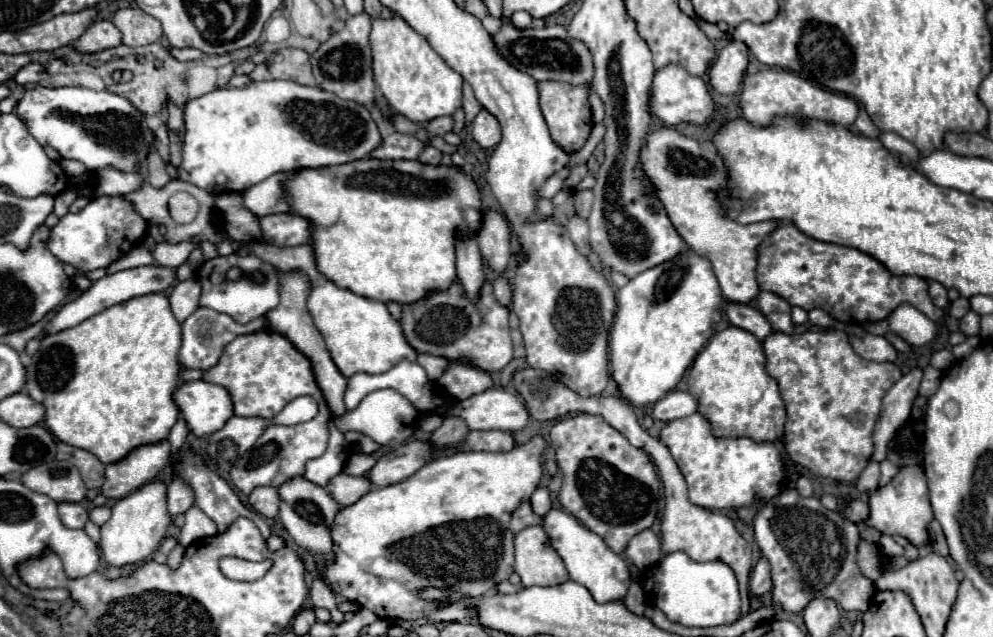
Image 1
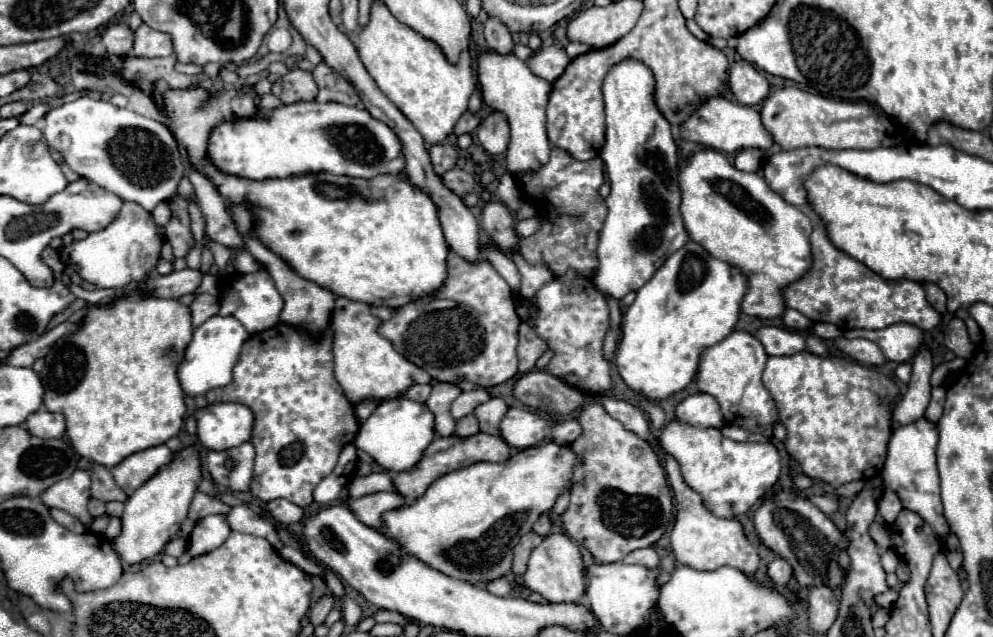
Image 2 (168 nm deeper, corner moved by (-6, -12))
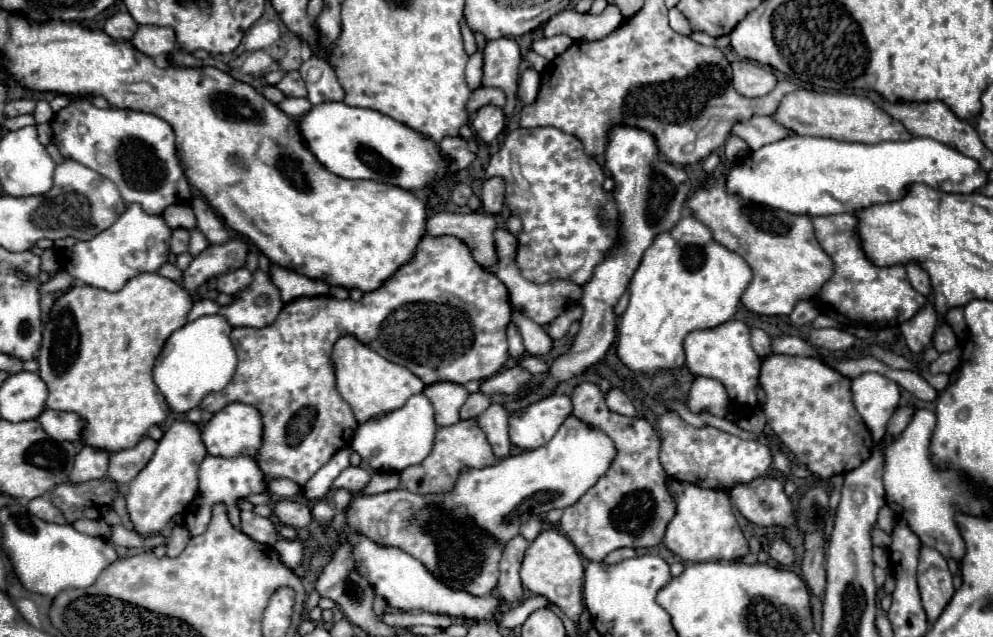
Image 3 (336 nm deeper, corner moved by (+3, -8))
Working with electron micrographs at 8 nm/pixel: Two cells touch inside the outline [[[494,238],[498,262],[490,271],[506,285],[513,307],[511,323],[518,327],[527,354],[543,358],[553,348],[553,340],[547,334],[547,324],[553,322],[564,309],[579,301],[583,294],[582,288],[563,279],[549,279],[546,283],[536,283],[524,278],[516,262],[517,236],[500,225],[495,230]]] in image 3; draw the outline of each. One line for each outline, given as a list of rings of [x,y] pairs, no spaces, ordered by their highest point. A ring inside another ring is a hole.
[[[500,225],[496,228],[494,238],[498,262],[490,271],[506,285],[513,309],[521,310],[525,316],[546,328],[547,324],[553,322],[561,312],[564,312],[564,309],[579,301],[583,294],[581,286],[568,280],[549,279],[546,283],[536,283],[524,278],[516,262],[517,236],[510,233],[505,226]]]
[[[513,309],[511,323],[516,324],[522,336],[527,354],[543,358],[553,348],[553,340],[547,329],[525,316],[521,310]]]

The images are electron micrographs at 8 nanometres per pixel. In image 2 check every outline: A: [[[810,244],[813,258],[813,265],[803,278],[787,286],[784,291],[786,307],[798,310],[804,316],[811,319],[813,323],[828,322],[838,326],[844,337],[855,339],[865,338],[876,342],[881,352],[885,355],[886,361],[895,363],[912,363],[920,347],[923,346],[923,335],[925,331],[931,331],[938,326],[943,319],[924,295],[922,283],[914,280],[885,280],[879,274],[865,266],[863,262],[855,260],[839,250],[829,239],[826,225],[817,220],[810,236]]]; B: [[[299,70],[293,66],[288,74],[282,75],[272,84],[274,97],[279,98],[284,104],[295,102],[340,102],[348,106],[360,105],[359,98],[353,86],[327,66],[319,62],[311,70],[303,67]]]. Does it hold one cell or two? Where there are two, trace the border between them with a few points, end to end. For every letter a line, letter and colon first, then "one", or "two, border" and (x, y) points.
A: two, border (923, 331), (912, 323), (897, 322), (880, 329), (851, 328), (844, 333)
B: two, border (310, 70), (309, 72), (317, 87), (316, 98)

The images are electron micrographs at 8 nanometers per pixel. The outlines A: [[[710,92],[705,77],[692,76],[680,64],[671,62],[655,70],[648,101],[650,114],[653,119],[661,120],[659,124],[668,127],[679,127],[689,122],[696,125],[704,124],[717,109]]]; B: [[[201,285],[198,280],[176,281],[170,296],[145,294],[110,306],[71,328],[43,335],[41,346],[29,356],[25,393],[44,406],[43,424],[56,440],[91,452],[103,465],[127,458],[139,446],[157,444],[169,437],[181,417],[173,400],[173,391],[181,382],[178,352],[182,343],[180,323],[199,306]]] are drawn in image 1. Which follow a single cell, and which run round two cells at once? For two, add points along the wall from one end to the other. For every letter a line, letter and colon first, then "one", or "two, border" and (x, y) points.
A: one
B: two, border (168, 296), (172, 315), (179, 323)

